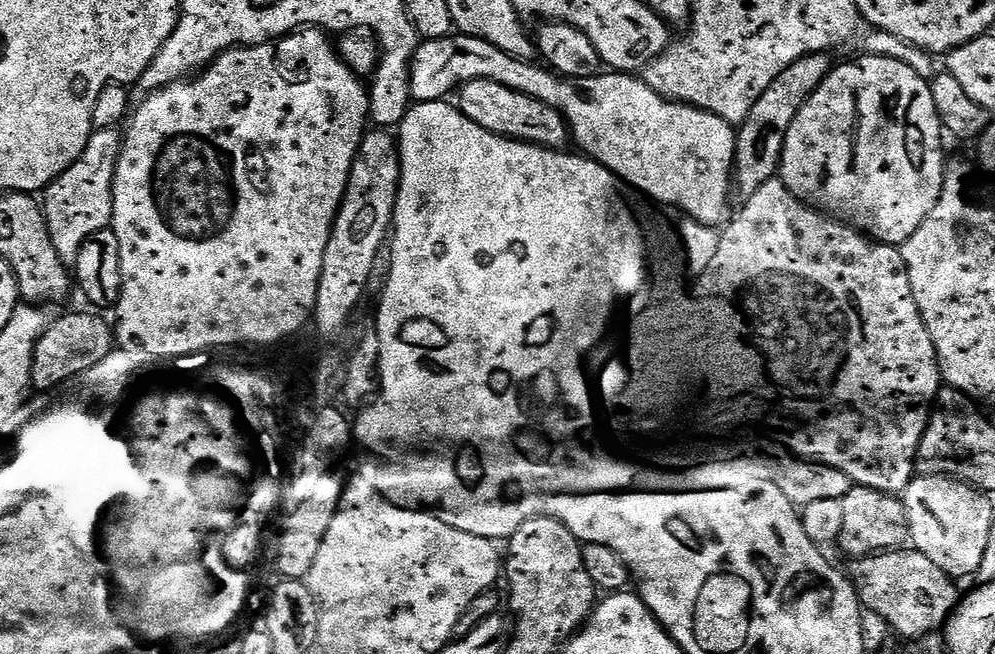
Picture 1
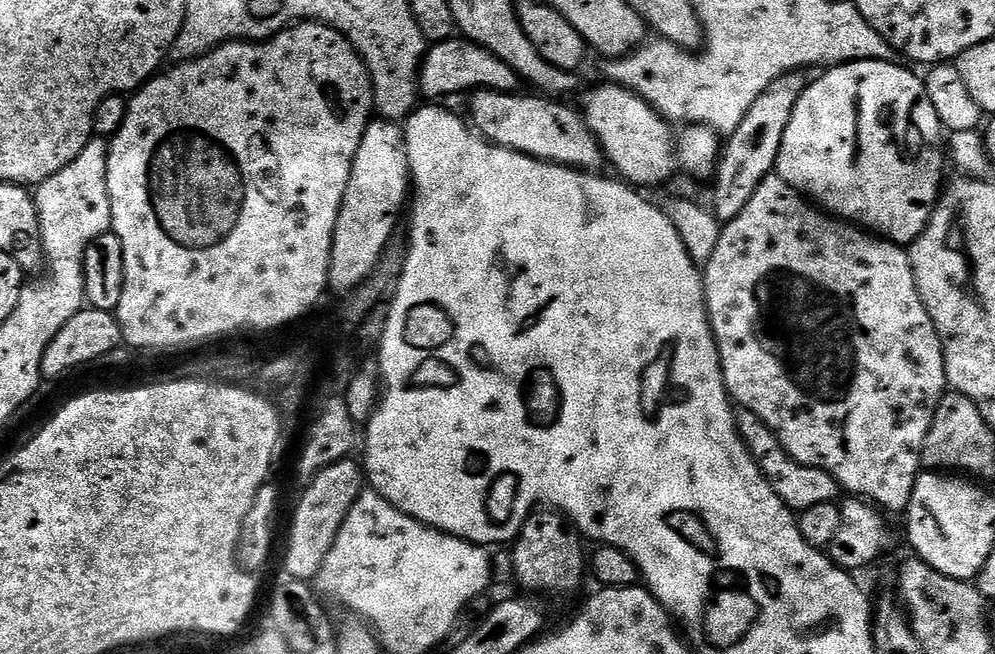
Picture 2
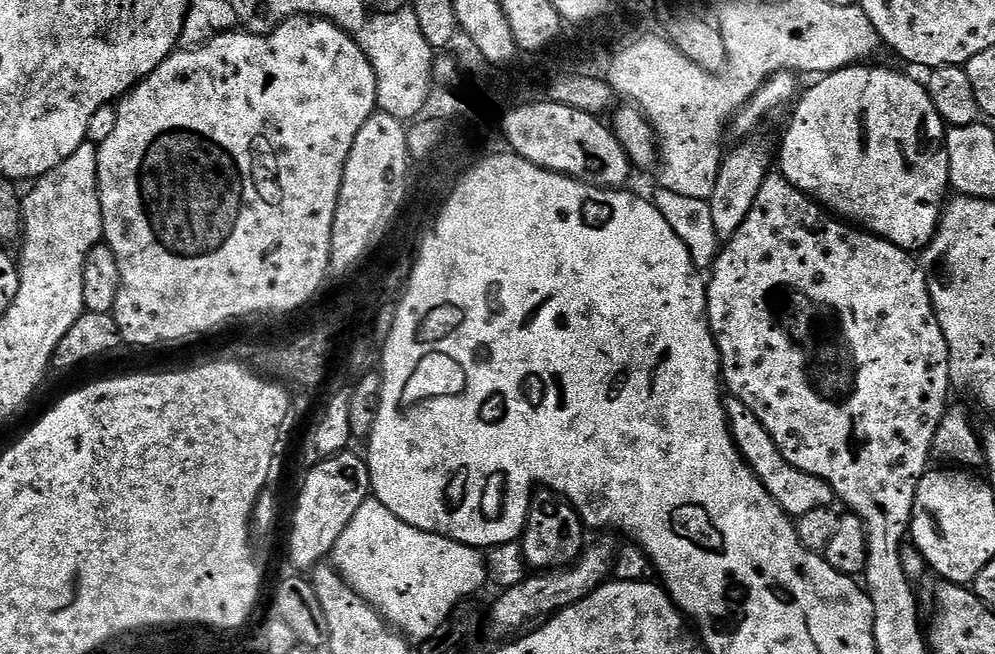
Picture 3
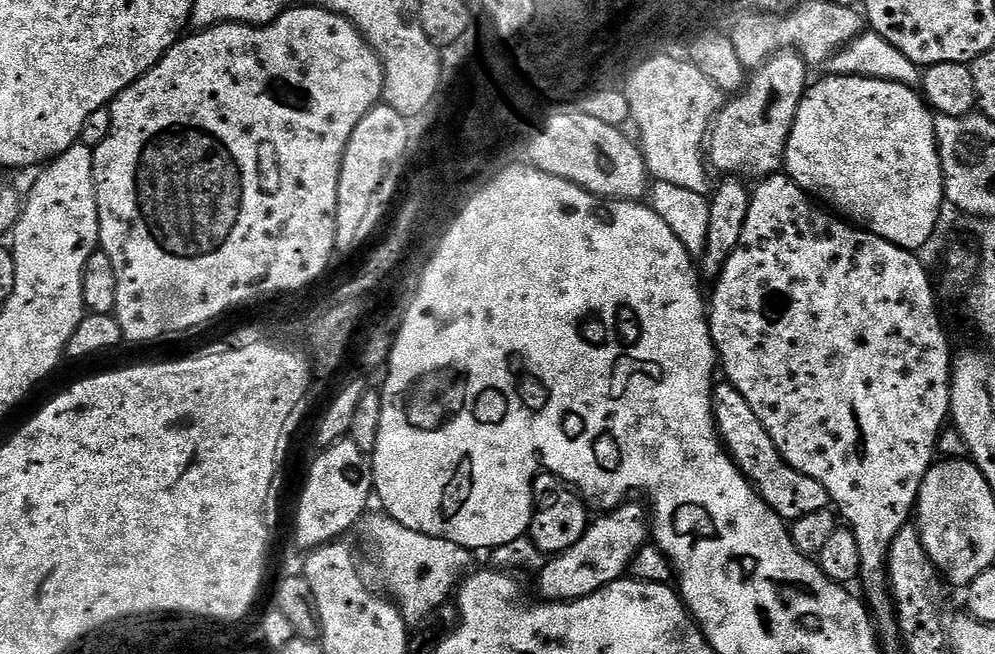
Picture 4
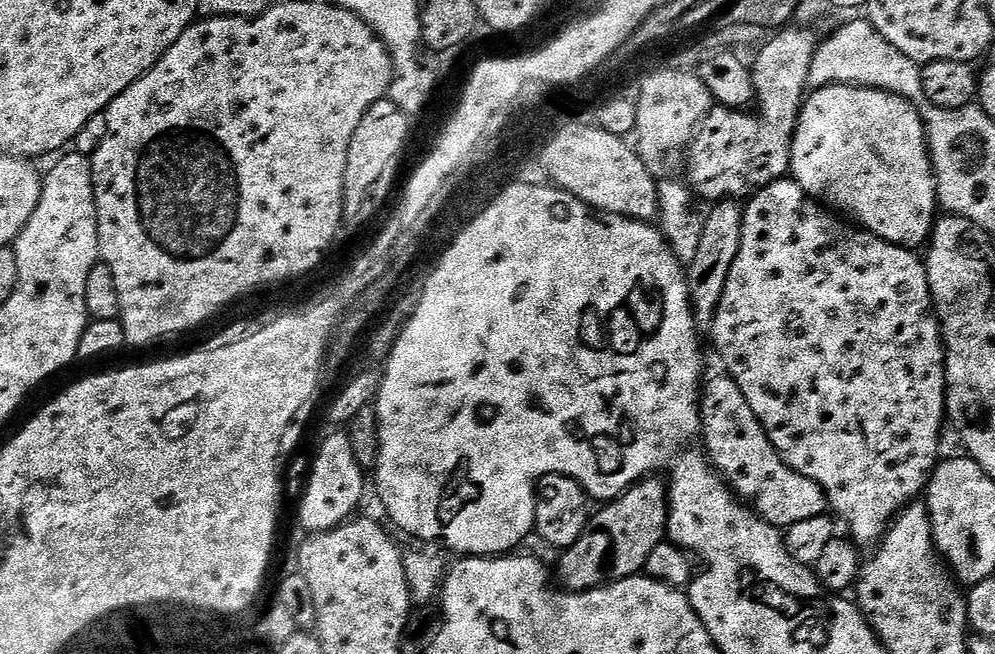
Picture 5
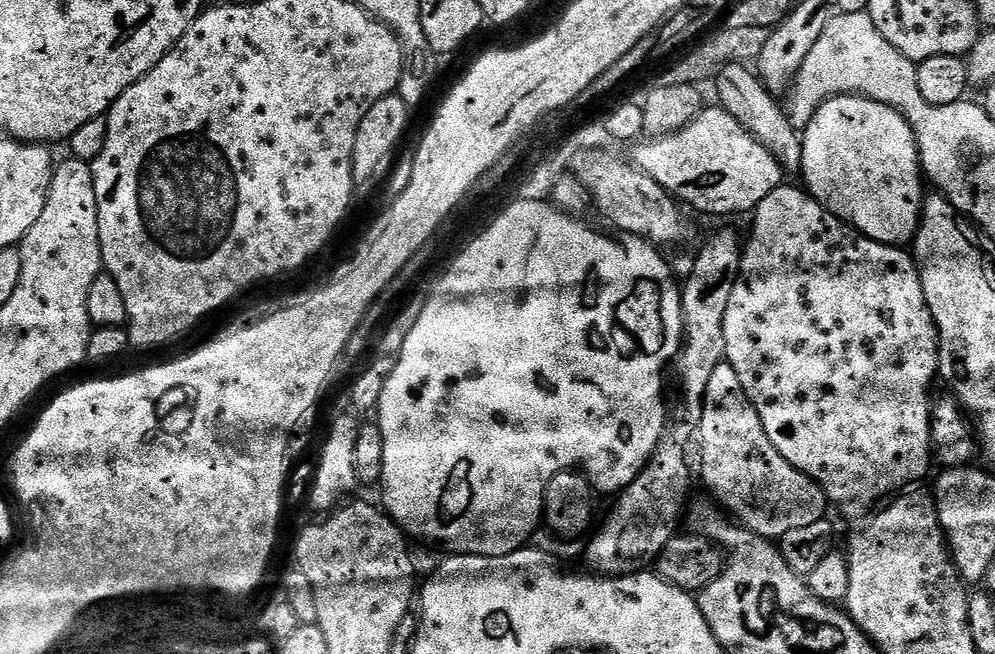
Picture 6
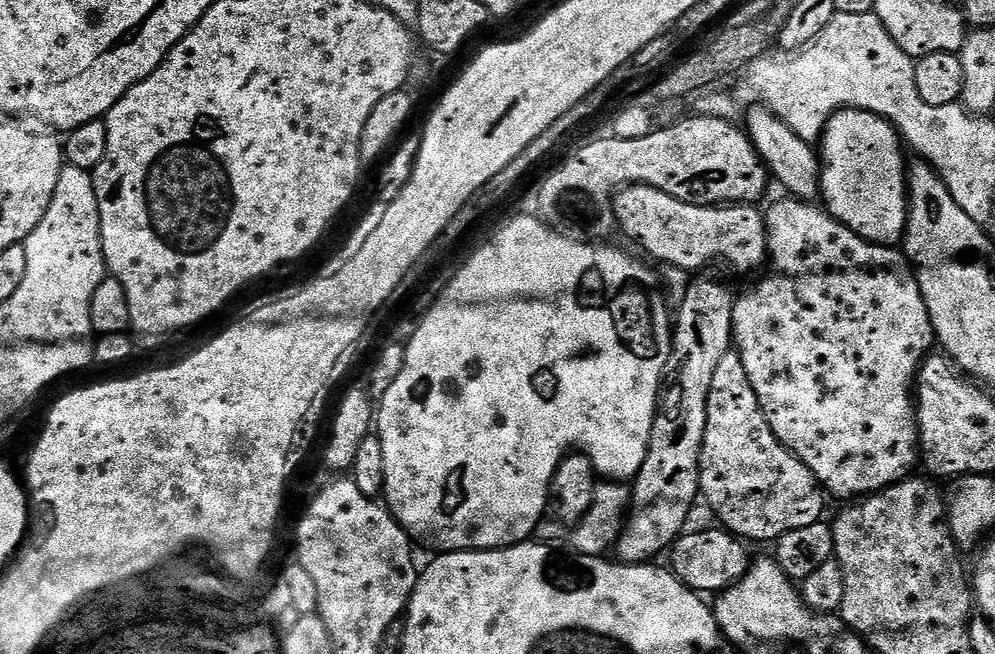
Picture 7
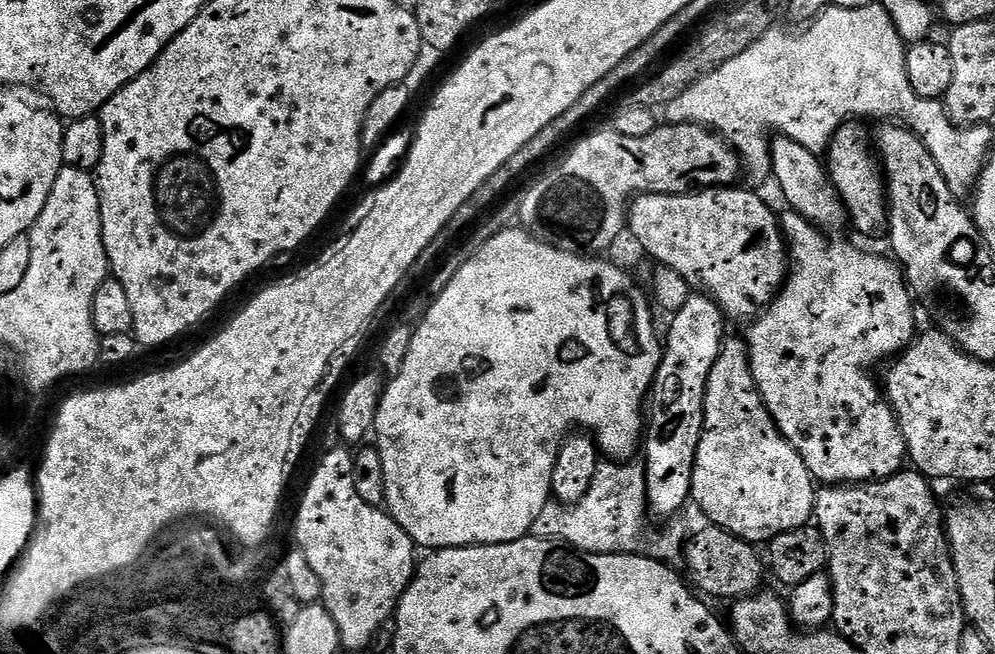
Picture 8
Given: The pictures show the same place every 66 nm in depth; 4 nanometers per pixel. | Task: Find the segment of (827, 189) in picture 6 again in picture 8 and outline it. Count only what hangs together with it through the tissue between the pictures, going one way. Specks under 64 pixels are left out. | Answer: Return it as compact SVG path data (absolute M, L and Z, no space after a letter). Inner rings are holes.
M849 122L836 132L826 153L826 171L831 176L832 184L838 190L844 207L848 209L850 224L860 232L876 232L879 228L881 231L888 218L886 180L874 155L870 136L856 124L859 123Z

